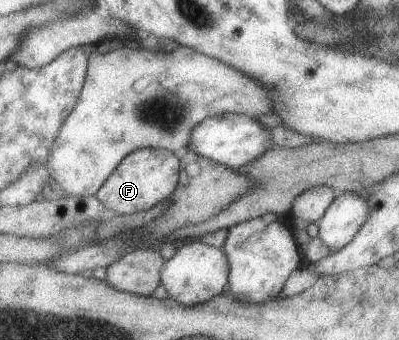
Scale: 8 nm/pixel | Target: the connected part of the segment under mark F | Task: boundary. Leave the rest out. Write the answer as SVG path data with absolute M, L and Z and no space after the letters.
M144 148L130 153L100 188L97 196L112 214L138 214L164 203L178 189L181 156L164 148Z

